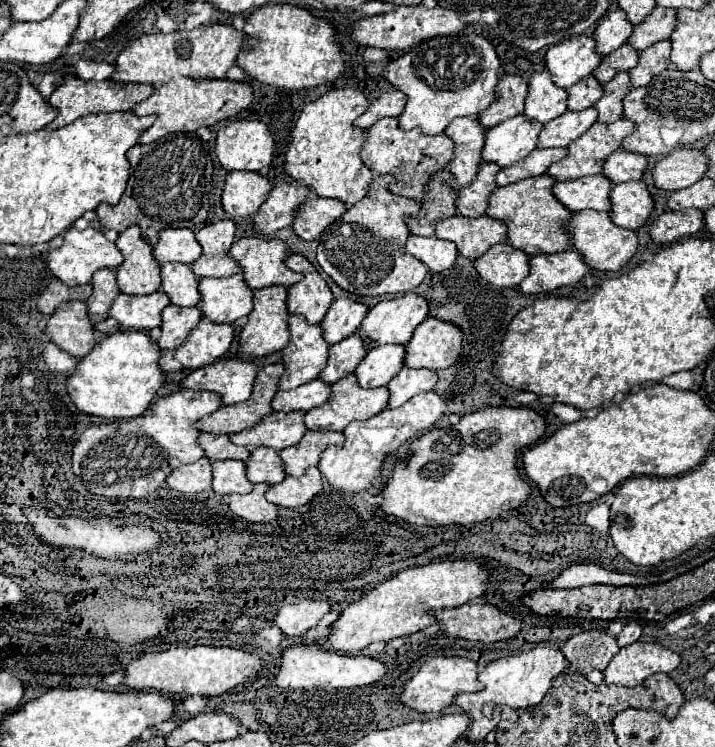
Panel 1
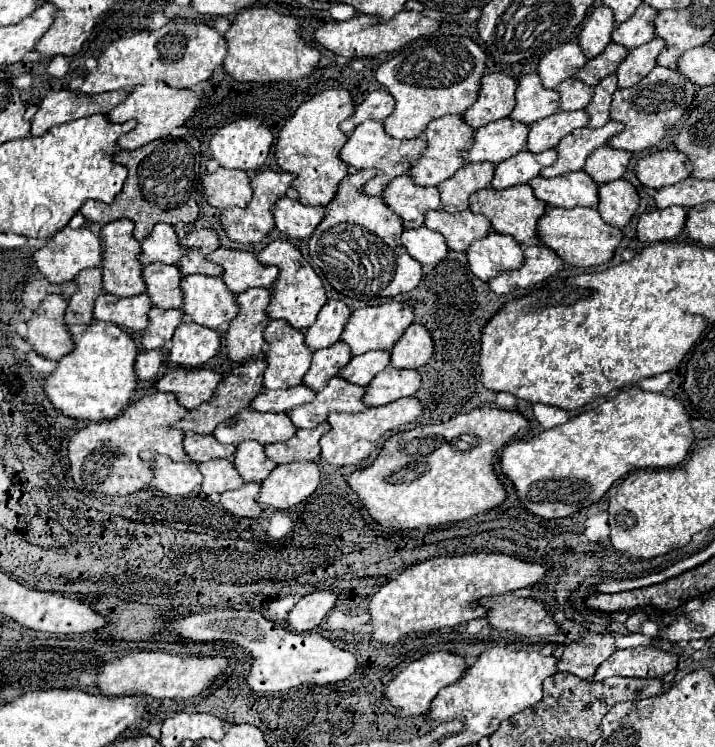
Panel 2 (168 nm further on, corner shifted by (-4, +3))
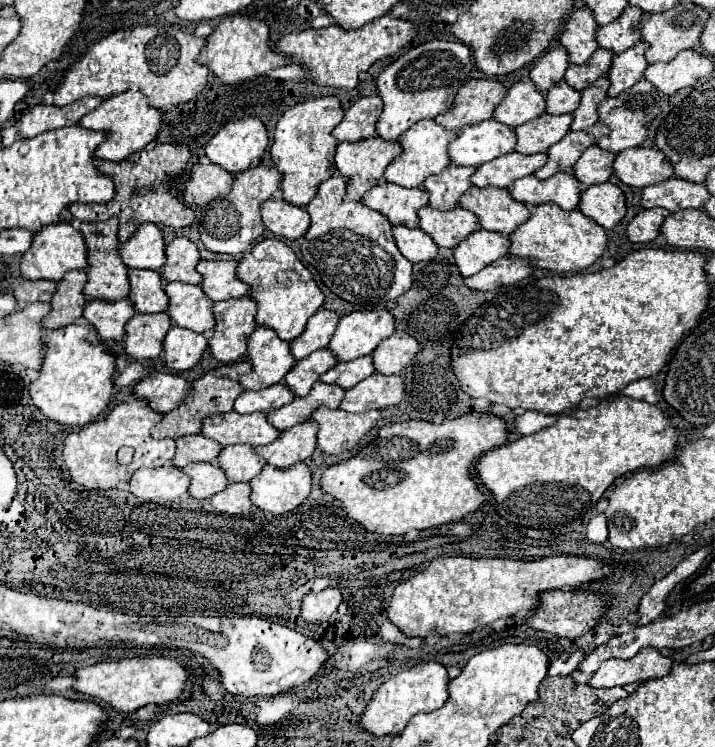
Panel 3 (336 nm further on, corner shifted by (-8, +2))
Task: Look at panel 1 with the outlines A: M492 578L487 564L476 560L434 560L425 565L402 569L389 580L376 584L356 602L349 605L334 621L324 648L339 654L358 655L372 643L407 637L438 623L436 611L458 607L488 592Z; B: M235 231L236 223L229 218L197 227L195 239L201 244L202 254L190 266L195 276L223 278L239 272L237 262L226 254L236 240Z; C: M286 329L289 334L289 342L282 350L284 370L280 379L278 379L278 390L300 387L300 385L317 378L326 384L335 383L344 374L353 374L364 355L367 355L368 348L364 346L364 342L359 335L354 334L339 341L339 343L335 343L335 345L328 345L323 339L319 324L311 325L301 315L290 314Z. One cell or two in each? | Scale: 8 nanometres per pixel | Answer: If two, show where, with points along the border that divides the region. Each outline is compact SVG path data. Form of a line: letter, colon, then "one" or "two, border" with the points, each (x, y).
A: one
B: one
C: two, border (330, 345), (325, 363), (318, 373), (318, 377)

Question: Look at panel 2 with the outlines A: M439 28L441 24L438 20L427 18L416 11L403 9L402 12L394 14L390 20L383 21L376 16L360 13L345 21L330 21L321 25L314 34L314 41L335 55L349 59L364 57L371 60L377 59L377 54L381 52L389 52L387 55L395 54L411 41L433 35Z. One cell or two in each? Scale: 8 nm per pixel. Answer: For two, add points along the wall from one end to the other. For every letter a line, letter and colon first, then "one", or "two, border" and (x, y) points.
A: one

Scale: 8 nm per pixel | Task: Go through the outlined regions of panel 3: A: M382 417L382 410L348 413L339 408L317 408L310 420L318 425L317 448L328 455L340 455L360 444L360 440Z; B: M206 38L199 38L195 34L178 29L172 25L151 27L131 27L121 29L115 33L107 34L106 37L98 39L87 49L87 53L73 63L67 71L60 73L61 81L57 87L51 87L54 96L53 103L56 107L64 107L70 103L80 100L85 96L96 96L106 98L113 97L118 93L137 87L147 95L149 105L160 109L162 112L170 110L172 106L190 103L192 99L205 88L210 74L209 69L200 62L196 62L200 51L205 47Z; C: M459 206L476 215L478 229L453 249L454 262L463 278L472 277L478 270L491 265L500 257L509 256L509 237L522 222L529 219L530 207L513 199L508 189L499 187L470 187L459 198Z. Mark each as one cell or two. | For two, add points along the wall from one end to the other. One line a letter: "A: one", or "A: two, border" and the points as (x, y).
A: one
B: one
C: two, border (478, 228), (494, 230), (508, 238)

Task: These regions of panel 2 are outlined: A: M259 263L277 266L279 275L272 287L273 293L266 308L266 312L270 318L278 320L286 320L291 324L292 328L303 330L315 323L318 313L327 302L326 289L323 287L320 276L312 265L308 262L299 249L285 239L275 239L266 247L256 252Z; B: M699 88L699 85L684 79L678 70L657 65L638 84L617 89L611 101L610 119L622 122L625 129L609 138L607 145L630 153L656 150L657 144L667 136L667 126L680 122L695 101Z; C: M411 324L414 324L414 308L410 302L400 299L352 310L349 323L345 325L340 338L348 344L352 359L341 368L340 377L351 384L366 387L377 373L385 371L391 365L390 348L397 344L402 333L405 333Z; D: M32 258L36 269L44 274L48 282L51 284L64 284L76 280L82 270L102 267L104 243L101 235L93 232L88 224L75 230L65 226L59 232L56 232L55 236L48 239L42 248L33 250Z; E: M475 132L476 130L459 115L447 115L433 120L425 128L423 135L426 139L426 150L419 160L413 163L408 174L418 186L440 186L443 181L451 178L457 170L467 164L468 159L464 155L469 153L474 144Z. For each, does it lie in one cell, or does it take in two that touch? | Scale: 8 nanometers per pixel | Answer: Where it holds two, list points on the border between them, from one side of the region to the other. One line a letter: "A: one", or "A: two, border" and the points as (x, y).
A: one
B: one
C: two, border (389, 351), (386, 349), (372, 349), (352, 356)
D: one
E: one

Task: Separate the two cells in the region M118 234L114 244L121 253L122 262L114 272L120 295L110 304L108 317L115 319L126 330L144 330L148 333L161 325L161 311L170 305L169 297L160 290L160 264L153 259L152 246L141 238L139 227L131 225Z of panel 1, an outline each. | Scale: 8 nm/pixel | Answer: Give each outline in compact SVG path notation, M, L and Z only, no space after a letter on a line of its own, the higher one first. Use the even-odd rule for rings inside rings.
M131 225L118 234L114 242L122 256L121 265L114 269L118 291L126 295L149 295L160 291L160 264L153 259L152 246L141 238L139 227Z
M161 290L149 295L120 293L110 304L108 317L115 319L126 330L144 330L148 333L161 325L161 311L167 305L170 305L170 299Z

